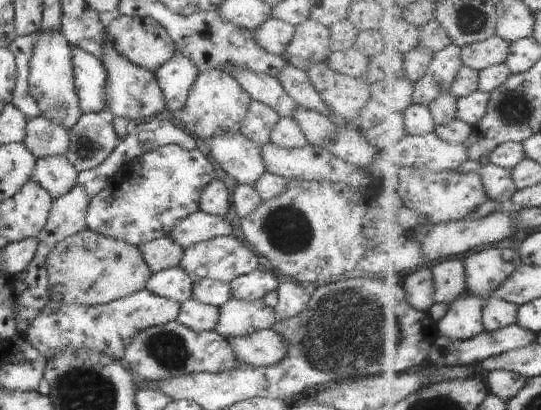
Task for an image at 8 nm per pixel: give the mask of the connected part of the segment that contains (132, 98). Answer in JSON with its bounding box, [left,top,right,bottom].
[101,41,167,122]

